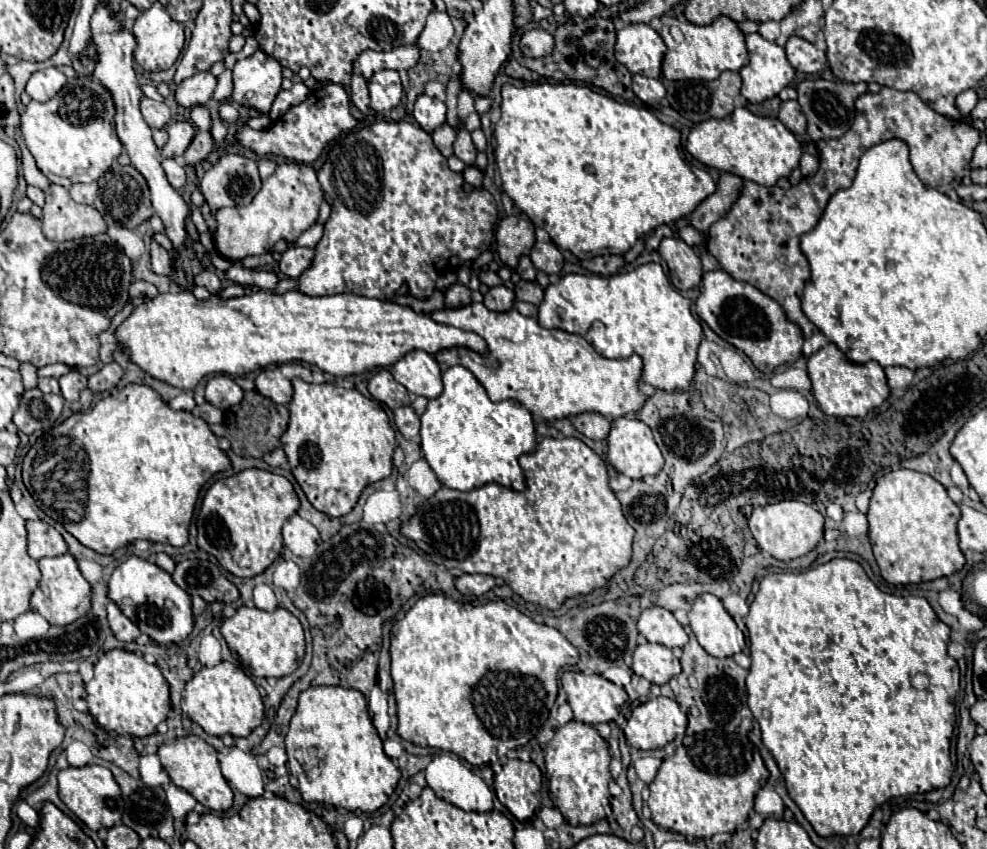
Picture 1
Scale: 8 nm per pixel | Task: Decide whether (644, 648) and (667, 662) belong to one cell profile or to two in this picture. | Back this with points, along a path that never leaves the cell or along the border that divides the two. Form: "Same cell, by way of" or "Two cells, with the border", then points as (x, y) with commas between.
Same cell, by way of (663, 665)

